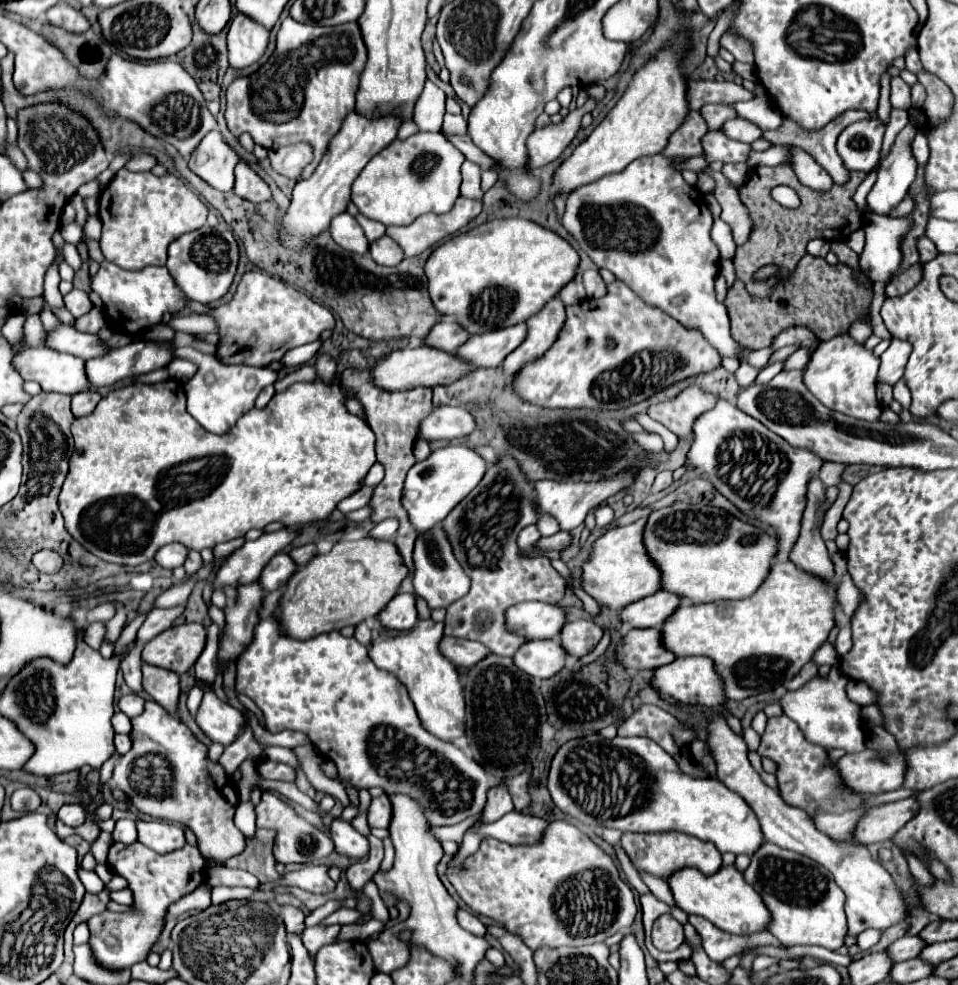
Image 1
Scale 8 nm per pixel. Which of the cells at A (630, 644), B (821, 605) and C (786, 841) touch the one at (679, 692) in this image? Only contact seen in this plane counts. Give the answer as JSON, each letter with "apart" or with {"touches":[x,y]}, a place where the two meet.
{"A":{"touches":[667,664]},"B":{"touches":[714,667]},"C":{"touches":[729,726]}}

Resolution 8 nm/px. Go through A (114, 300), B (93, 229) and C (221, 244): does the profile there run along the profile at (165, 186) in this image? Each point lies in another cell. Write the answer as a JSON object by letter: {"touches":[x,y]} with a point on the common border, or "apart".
{"A":{"touches":[132,269]},"B":{"touches":[101,227]},"C":{"touches":[177,238]}}

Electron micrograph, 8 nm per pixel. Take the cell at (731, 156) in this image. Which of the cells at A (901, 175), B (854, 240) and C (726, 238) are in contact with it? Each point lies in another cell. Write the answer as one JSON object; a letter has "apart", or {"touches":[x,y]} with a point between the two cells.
{"A":"apart","B":"apart","C":"apart"}

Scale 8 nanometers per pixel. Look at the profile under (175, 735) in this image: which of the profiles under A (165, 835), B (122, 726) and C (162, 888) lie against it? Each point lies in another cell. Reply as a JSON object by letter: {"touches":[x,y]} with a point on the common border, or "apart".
{"A":{"touches":[164,820]},"B":{"touches":[131,725]},"C":{"touches":[200,852]}}

